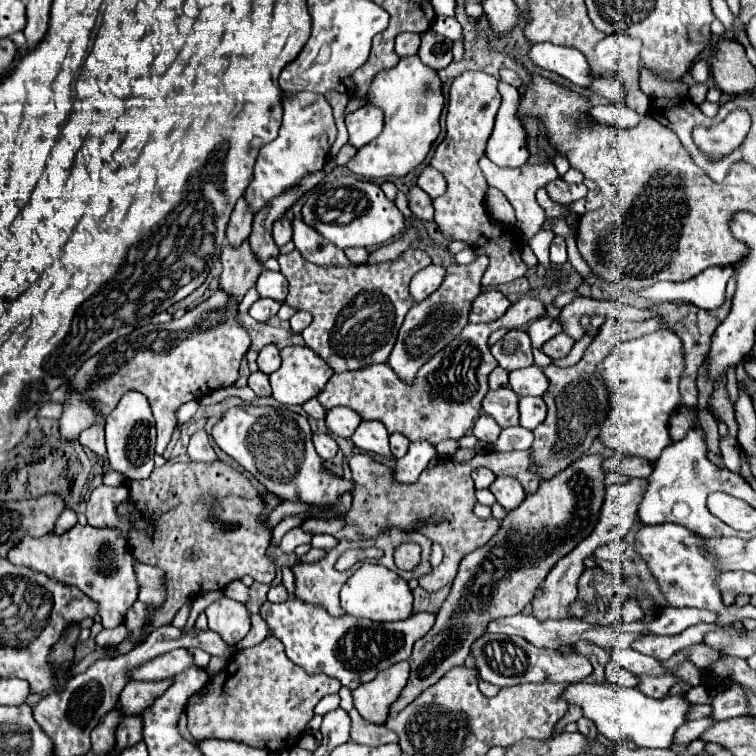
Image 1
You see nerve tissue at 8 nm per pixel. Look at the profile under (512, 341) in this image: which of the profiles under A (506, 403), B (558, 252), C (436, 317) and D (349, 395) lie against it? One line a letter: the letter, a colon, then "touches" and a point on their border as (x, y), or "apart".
A: apart
B: apart
C: apart
D: touches (516, 329)

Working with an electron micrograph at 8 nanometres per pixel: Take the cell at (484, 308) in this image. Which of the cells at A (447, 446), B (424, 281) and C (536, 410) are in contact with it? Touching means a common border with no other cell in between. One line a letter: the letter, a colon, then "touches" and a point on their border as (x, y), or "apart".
A: apart
B: apart
C: apart

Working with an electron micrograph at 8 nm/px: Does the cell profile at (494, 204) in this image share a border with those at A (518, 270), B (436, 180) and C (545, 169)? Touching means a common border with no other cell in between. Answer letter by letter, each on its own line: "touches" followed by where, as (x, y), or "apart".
A: touches (490, 213)
B: apart
C: touches (508, 201)

